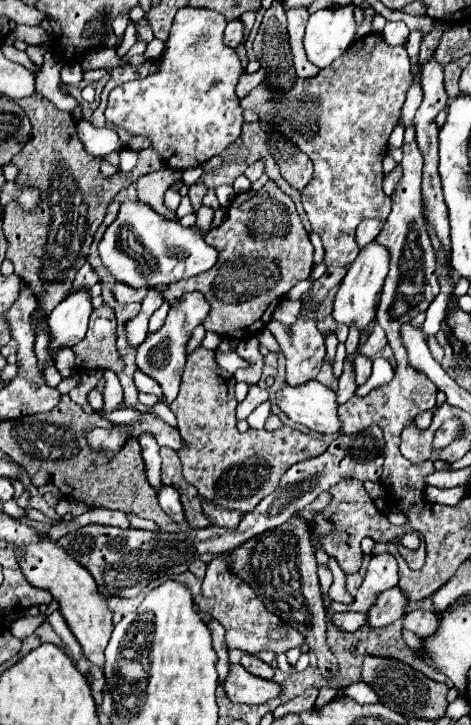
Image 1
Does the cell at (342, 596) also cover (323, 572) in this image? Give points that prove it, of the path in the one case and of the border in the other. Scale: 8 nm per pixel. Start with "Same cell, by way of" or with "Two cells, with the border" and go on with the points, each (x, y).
Two cells, with the border (326, 597), (327, 593), (330, 590), (330, 586), (332, 586), (332, 582), (334, 582), (334, 576), (329, 568)

